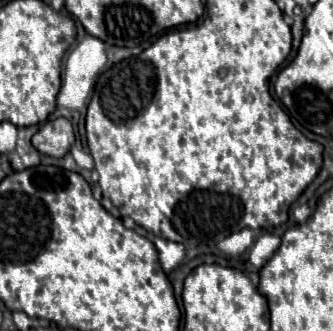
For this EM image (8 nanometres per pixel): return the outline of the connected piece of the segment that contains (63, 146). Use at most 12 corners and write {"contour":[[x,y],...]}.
{"contour":[[67,118],[45,122],[33,146],[47,156],[63,158],[75,142]]}

